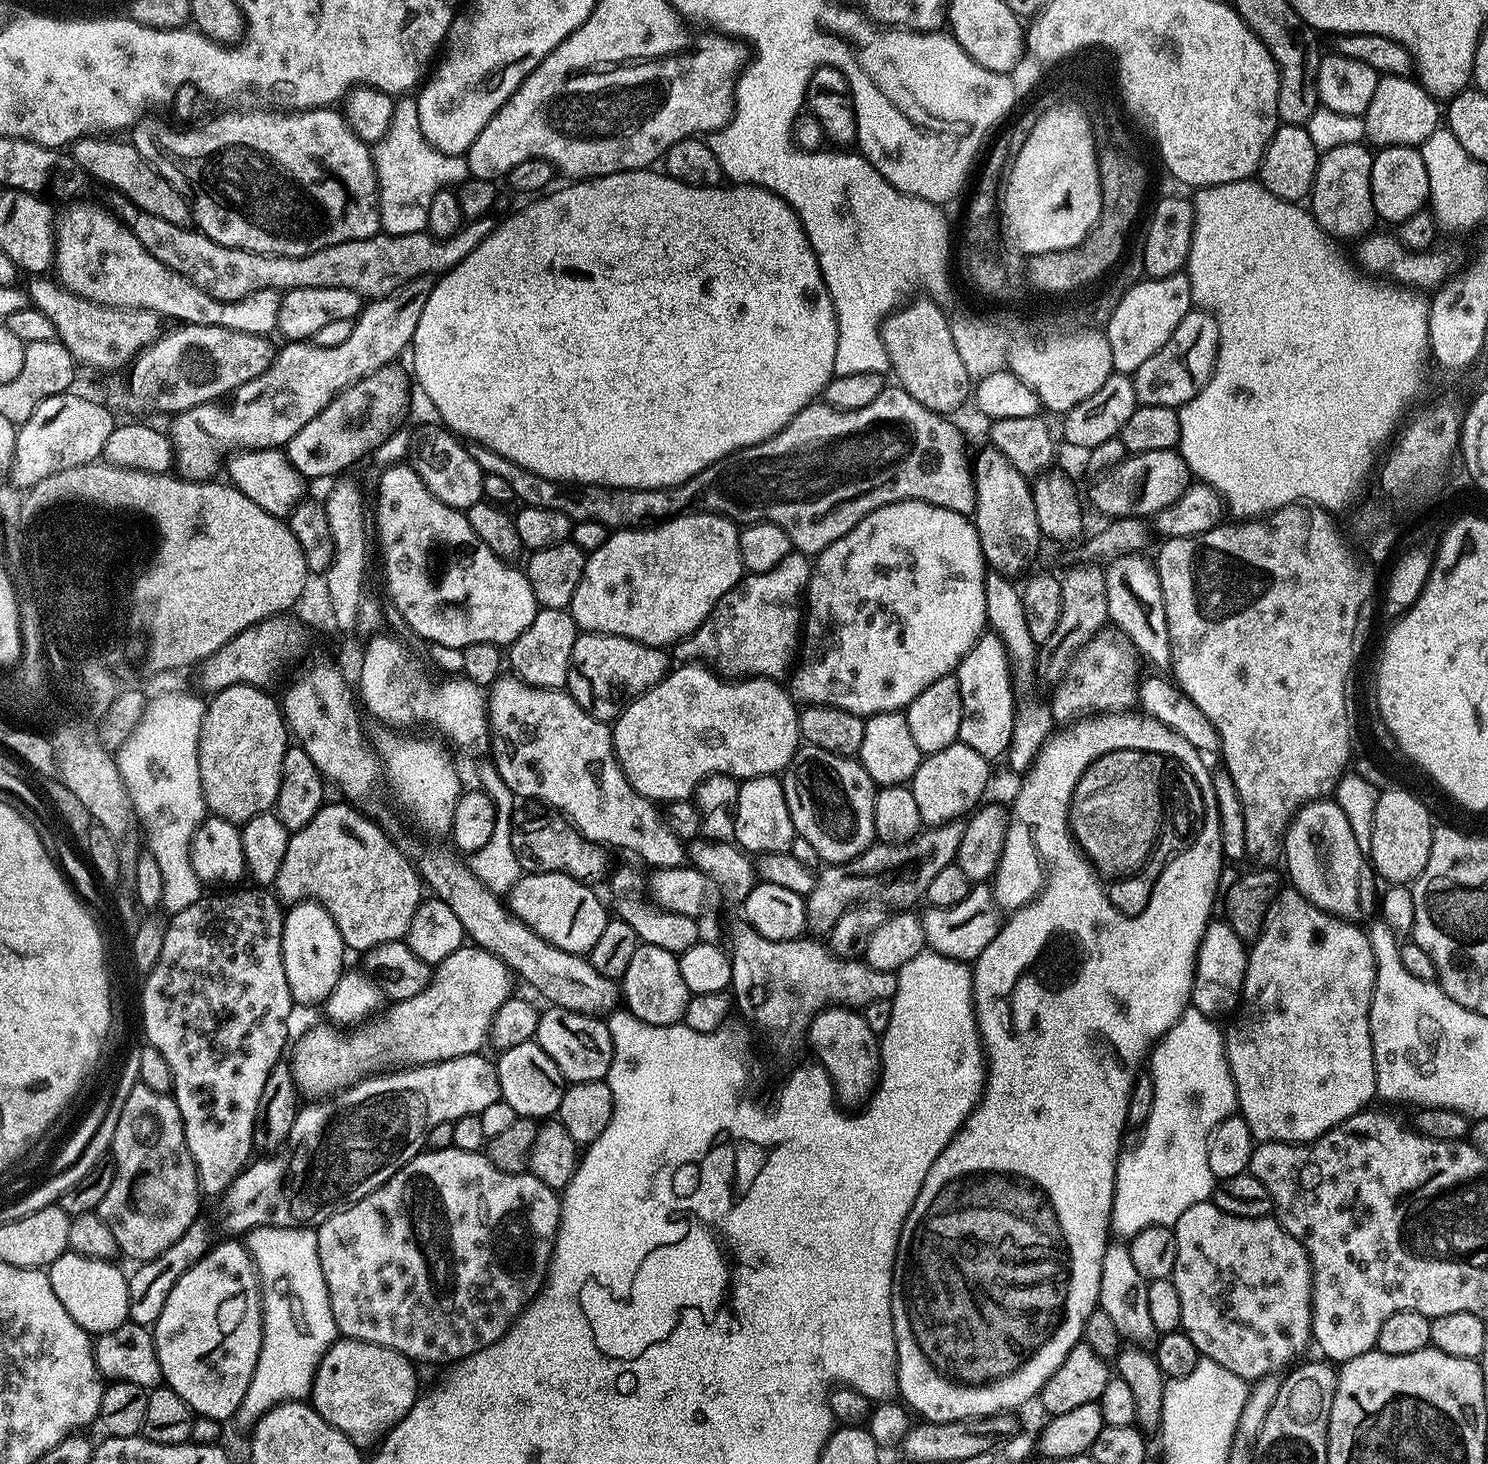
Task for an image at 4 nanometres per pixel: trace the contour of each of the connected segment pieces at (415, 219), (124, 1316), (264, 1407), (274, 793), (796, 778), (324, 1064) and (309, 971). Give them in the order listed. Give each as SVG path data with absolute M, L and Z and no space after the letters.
M404 98L397 103L390 130L375 145L374 159L380 226L390 236L425 231L428 227L430 202L434 196L445 186L456 186L459 180L467 181L470 176L464 156L448 156L439 152L422 134L422 126L418 122L418 106L412 98Z
M69 1250L46 1269L50 1286L54 1286L54 1294L58 1294L62 1306L66 1306L66 1314L90 1334L109 1332L129 1323L128 1276L118 1265L111 1260L86 1258Z
M253 1228L247 1233L246 1247L256 1264L256 1273L260 1276L264 1302L264 1337L258 1362L254 1366L254 1378L250 1378L246 1398L242 1398L234 1420L235 1423L252 1426L275 1404L286 1404L289 1400L303 1401L309 1395L312 1379L316 1376L316 1367L319 1366L320 1359L328 1353L328 1348L336 1343L338 1333L334 1314L330 1310L326 1278L322 1278L322 1262L318 1262L315 1228Z
M232 684L229 688L221 688L215 693L213 700L207 701L205 716L202 718L201 734L197 740L198 770L201 772L201 788L205 798L207 811L219 820L228 820L234 825L242 826L250 818L254 818L263 812L273 811L276 799L278 798L278 786L282 774L282 758L290 747L290 733L287 724L284 723L284 714L281 705L272 696L264 693L263 687L254 684Z
M804 744L796 749L794 758L784 769L782 783L796 835L806 838L806 842L814 845L814 850L818 850L818 858L825 865L844 864L865 852L876 840L874 802L878 786L870 778L870 774L866 774L859 759L835 756L813 744Z
M459 948L450 958L435 965L433 979L422 994L395 1001L388 1023L359 1039L339 1036L327 1023L310 1029L297 1044L295 1041L291 1045L292 1073L300 1082L328 1080L327 1091L335 1094L365 1079L373 1071L373 1056L379 1052L405 1060L403 1063L408 1066L437 1064L439 1060L479 1053L489 1039L496 1015L513 991L512 980L514 976L507 965L486 949Z
M306 899L293 903L285 911L282 962L286 966L286 982L290 986L290 994L297 1005L323 1005L346 971L344 955L346 949L342 934L323 904Z

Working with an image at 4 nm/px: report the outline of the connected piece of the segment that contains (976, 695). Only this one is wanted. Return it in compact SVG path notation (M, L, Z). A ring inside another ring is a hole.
M992 630L985 631L962 658L954 675L962 698L959 743L970 746L970 750L978 750L982 758L996 762L999 756L1001 759L1007 753L1018 711L1016 696L1012 693L1012 661L1003 636Z

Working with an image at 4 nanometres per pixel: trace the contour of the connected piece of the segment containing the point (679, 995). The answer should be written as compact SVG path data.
M643 942L634 950L634 959L622 981L622 1000L627 1011L647 1024L679 1024L684 1019L689 995L677 953Z

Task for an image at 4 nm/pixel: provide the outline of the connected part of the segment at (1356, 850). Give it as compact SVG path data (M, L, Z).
M1321 798L1296 809L1282 841L1282 860L1283 856L1288 863L1291 887L1323 912L1356 922L1361 919L1364 908L1371 902L1373 905L1373 877L1364 873L1366 854L1358 846L1354 830L1350 830L1350 822L1335 799Z

